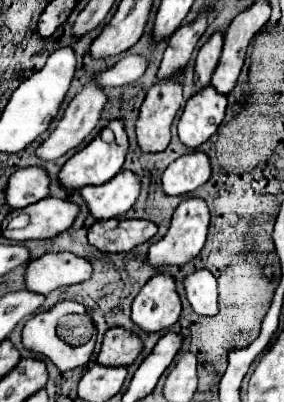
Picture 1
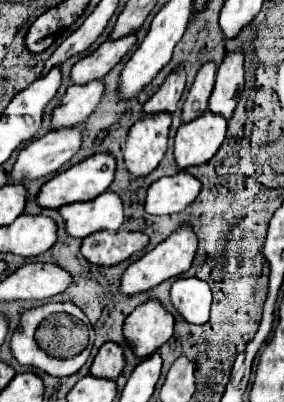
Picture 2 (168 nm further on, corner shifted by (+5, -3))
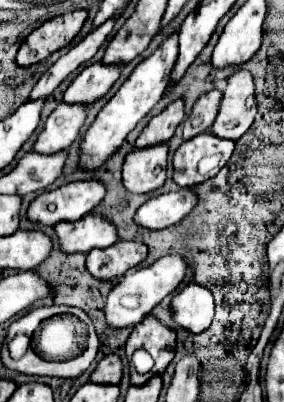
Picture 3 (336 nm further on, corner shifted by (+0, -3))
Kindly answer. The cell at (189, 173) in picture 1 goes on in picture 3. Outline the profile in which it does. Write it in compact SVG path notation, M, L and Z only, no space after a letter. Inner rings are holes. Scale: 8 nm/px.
M178 190L168 192L156 198L150 198L136 214L134 222L140 228L148 230L164 230L168 226L178 224L184 216L190 214L190 210L196 206L196 194L194 190Z

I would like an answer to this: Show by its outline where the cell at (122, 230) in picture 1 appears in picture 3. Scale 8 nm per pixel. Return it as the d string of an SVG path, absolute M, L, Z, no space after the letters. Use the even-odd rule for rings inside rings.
M116 242L104 250L92 250L86 256L86 268L98 280L116 280L144 262L146 252L146 246L140 242Z

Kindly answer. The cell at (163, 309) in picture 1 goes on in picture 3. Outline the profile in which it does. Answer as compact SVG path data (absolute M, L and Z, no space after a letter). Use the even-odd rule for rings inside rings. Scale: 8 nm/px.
M146 316L140 324L134 326L128 342L126 342L126 356L132 358L132 354L144 348L156 362L152 374L130 374L130 382L132 386L144 386L152 376L156 374L164 374L164 370L168 368L168 364L174 358L174 348L176 348L176 334L166 328L160 320L156 320L154 316Z

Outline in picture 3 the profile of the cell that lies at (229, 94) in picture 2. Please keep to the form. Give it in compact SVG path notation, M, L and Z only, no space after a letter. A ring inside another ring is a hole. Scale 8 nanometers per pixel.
M242 70L228 78L220 112L210 130L214 136L236 142L252 126L254 116L256 116L256 98L254 98L252 74L248 70ZM228 122L236 126L228 126Z

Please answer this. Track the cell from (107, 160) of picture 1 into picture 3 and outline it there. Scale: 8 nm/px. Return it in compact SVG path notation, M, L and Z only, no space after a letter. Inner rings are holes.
M72 182L56 188L54 192L40 194L28 208L28 220L56 226L60 222L76 222L92 212L104 198L106 188L102 182Z

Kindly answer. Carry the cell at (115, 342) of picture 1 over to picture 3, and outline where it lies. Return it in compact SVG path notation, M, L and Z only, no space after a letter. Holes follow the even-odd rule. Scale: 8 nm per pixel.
M110 354L100 360L96 370L90 376L90 382L94 384L120 384L122 378L122 362L116 354Z

